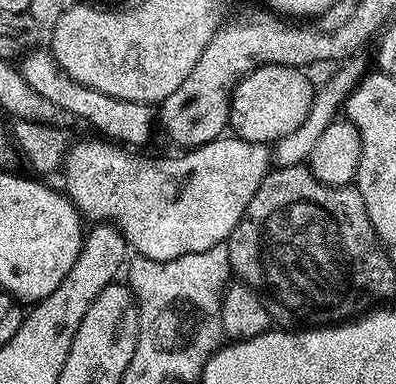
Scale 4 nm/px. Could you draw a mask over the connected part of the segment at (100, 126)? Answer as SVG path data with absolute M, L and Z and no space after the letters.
M33 48L21 55L17 63L18 71L28 80L44 100L52 100L56 108L63 110L71 119L79 118L90 126L95 126L99 135L110 139L114 134L147 134L153 139L156 134L156 110L149 102L133 102L120 100L116 96L108 96L104 92L96 92L96 88L88 88L72 76L68 76L60 68L53 54L46 48Z

